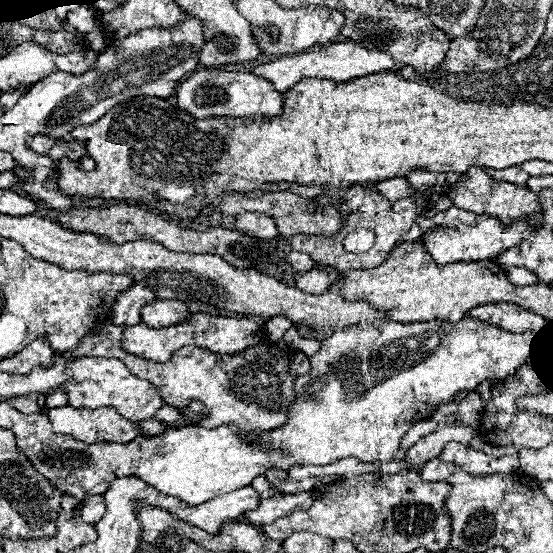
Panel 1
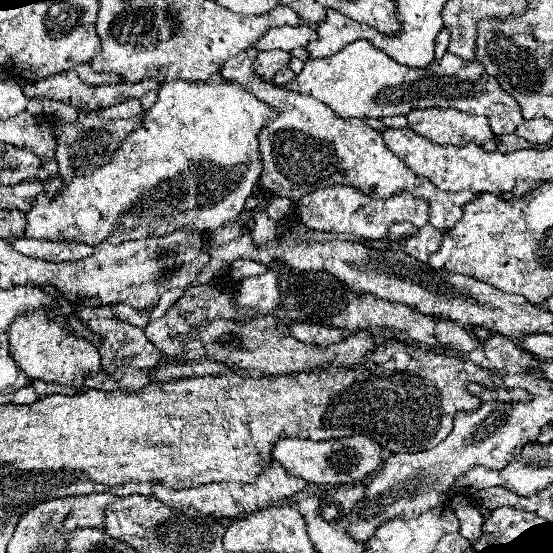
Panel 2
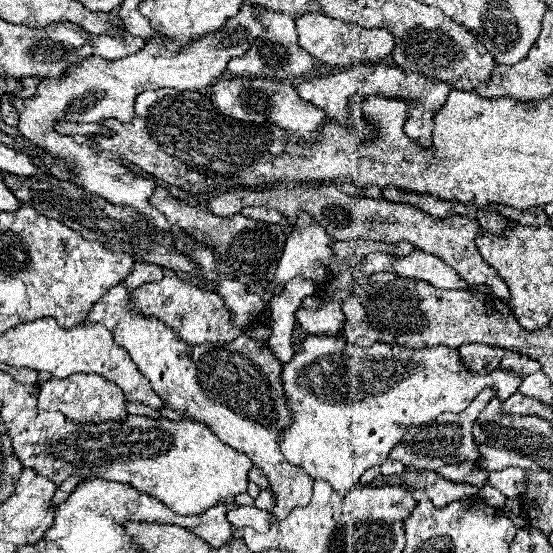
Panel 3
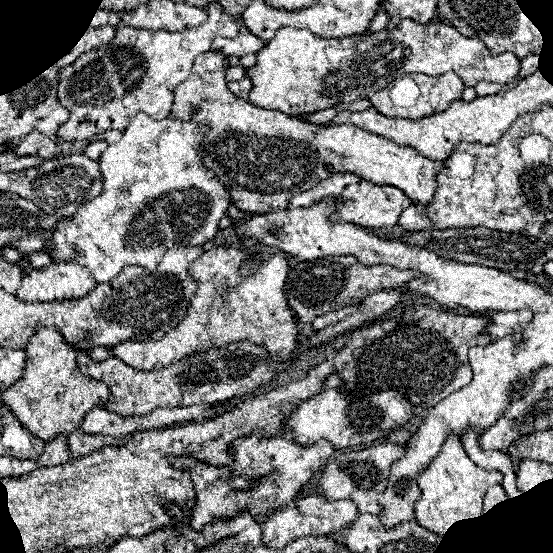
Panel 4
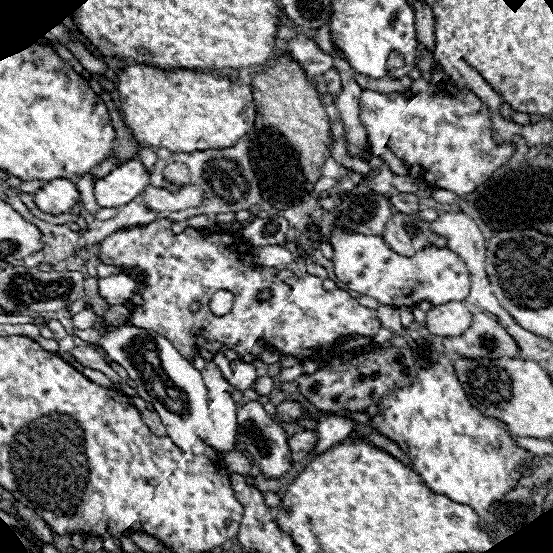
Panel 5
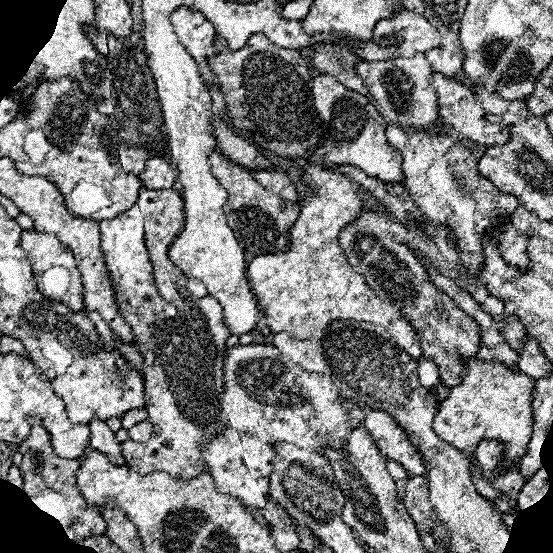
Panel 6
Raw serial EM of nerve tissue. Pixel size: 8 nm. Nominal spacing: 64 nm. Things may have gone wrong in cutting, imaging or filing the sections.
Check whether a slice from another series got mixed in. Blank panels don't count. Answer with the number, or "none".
5

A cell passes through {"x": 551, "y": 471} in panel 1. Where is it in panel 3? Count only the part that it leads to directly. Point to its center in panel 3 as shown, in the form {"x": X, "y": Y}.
{"x": 511, "y": 483}

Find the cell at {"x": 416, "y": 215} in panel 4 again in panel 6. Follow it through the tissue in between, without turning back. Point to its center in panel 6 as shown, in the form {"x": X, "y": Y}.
{"x": 159, "y": 175}

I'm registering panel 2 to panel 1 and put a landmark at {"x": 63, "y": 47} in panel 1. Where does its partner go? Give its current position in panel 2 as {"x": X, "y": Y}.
{"x": 494, "y": 494}

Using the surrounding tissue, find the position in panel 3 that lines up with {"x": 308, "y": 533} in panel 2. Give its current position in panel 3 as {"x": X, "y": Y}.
{"x": 297, "y": 33}

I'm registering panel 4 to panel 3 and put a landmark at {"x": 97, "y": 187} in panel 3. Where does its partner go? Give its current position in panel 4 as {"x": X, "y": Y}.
{"x": 483, "y": 276}

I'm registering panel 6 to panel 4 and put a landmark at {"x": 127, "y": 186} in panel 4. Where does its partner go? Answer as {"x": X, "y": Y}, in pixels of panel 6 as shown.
{"x": 273, "y": 435}

